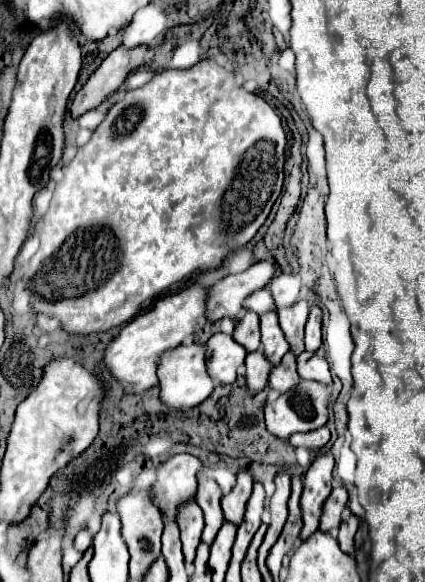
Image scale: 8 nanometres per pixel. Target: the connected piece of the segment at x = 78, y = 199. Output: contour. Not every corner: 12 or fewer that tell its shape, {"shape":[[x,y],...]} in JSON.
{"shape":[[199,61],[63,167],[23,275],[71,335],[221,267],[285,131]]}

